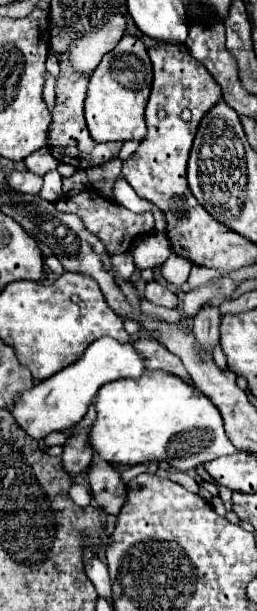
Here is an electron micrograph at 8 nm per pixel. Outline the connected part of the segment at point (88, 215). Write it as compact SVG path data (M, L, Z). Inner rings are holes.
M87 188L83 192L79 192L77 196L69 196L69 198L61 198L55 202L55 208L59 212L71 212L71 214L77 214L85 228L89 232L93 232L105 246L107 246L107 252L109 256L113 254L121 254L121 252L129 252L133 242L145 234L149 234L153 230L153 216L151 212L147 214L135 214L127 208L123 208L121 204L117 202L111 202L107 198L103 198L99 192L95 192L93 188Z

